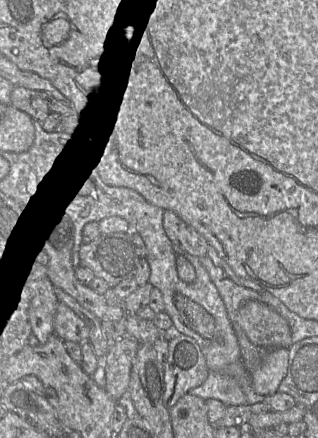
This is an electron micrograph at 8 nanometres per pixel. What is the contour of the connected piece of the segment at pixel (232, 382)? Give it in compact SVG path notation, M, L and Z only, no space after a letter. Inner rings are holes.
M210 371L205 382L188 393L204 400L219 400L227 407L248 404L236 380L216 371Z

